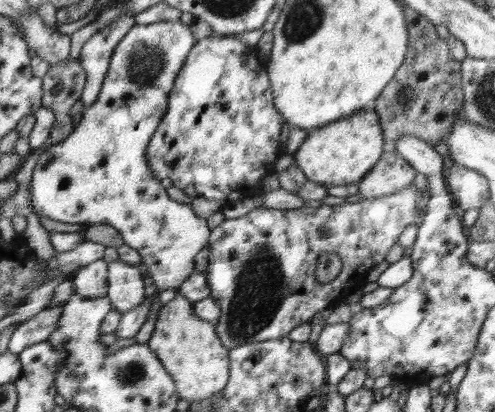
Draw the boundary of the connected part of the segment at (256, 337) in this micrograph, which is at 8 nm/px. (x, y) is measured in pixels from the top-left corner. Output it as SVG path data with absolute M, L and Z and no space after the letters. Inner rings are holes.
M411 183L409 187L406 187L398 193L393 193L392 195L382 196L379 198L370 198L369 200L363 199L356 203L344 202L344 204L339 204L336 206L328 206L322 204L318 208L313 208L310 206L304 206L302 209L268 209L264 207L258 207L254 210L248 212L248 214L234 219L225 219L225 221L218 225L215 229L211 230L209 235L209 265L207 267L207 277L209 282L209 288L211 289L210 297L220 306L221 314L219 317L219 322L215 325L217 326L218 337L228 349L232 349L237 345L244 345L249 343L258 343L259 341L266 340L277 340L282 336L288 336L294 328L302 325L302 321L306 323L314 313L318 311L323 311L326 307L330 307L334 303L336 297L346 297L352 293L355 289L358 289L365 283L365 277L368 272L379 263L385 260L386 253L390 251L392 245L398 243L398 237L402 234L404 229L408 225L420 225L422 223L422 218L424 217L427 201L430 199L429 189L427 186L420 190L416 190L414 183ZM324 251L332 251L340 257L342 261L342 268L338 276L327 283L318 283L314 273L316 273L316 261L320 257L320 253Z

